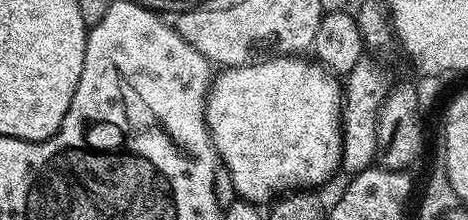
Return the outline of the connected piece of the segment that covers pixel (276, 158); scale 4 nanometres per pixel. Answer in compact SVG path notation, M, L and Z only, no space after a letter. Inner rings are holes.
M279 56L271 61L275 62L256 61L254 64L233 66L224 69L220 73L223 75L220 78L218 75L212 81L207 97L207 126L211 129L211 143L215 146L218 161L229 170L229 175L233 178L233 184L235 185L238 197L256 204L263 204L266 198L269 198L268 200L274 199L280 192L288 191L290 188L317 188L315 186L321 185L334 172L335 168L336 170L338 169L341 156L341 107L343 104L343 95L341 93L340 83L338 86L335 83L338 81L334 77L327 76L324 67L316 64L314 61L311 61L312 63L299 62L303 60L295 56Z

